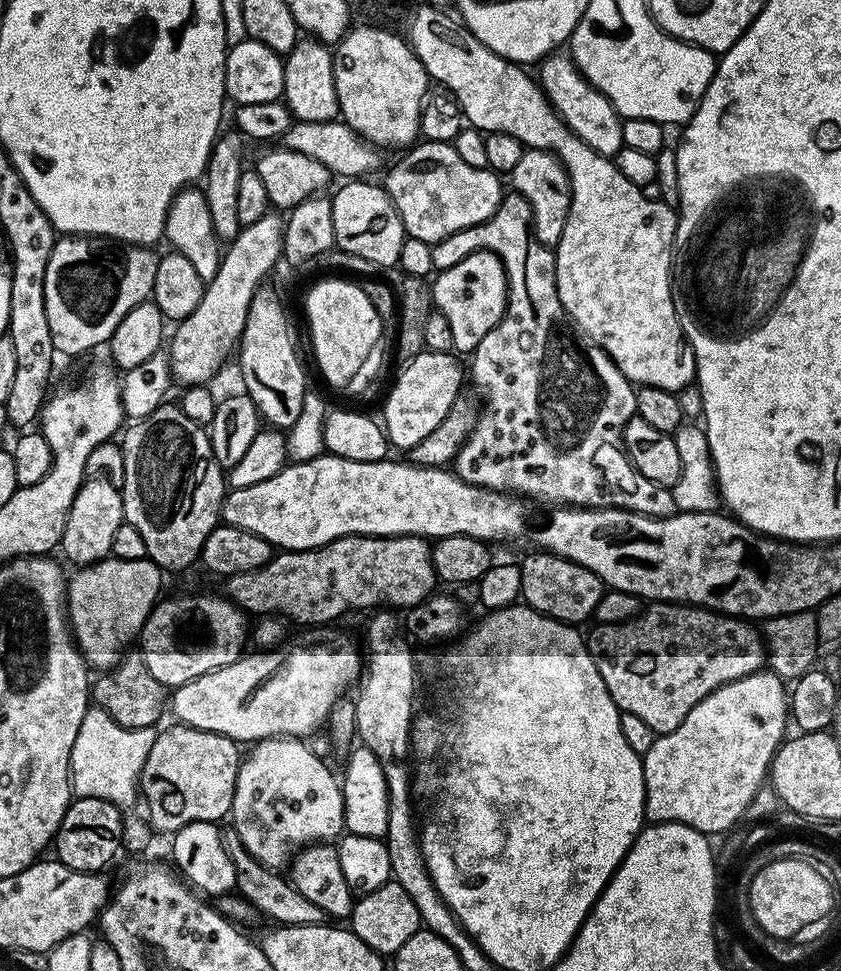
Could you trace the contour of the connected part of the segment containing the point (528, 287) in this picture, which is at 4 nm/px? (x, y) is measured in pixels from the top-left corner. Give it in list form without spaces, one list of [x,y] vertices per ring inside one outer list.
[[[514,190],[509,191],[504,199],[500,201],[498,210],[486,222],[478,222],[474,226],[466,226],[466,230],[458,230],[446,238],[442,238],[436,244],[432,245],[432,254],[434,256],[434,269],[436,272],[446,270],[462,258],[466,258],[475,252],[492,252],[502,262],[504,273],[508,279],[509,293],[514,294],[514,298],[509,299],[508,308],[504,312],[502,321],[502,330],[492,332],[486,338],[482,338],[478,349],[478,356],[484,359],[484,364],[476,364],[472,368],[472,384],[476,387],[478,395],[484,399],[484,408],[479,409],[476,417],[476,425],[471,434],[466,438],[466,442],[458,450],[454,461],[454,472],[460,476],[466,483],[473,484],[476,487],[488,488],[490,491],[515,494],[517,497],[525,498],[529,496],[532,500],[541,500],[544,504],[554,504],[553,506],[571,505],[578,508],[621,508],[624,511],[634,511],[640,515],[652,516],[654,519],[666,519],[678,512],[674,498],[669,489],[662,487],[661,484],[650,482],[650,478],[642,478],[642,474],[636,472],[636,468],[628,460],[628,455],[624,453],[622,447],[622,433],[626,422],[636,416],[636,388],[631,380],[627,380],[618,370],[614,361],[605,354],[600,345],[589,340],[587,336],[581,334],[570,323],[567,315],[551,316],[548,312],[540,312],[538,305],[532,301],[532,291],[544,280],[544,272],[540,268],[532,268],[528,272],[528,251],[534,248],[534,237],[532,235],[532,211],[526,198]]]

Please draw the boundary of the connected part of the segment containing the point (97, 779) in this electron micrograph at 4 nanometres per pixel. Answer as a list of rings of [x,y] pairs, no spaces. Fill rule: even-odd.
[[[89,707],[88,713],[82,718],[82,726],[78,730],[78,738],[74,742],[72,751],[72,790],[77,797],[89,796],[90,798],[102,798],[109,800],[121,810],[135,805],[138,800],[140,787],[140,771],[146,762],[146,754],[150,754],[150,746],[154,746],[156,732],[151,728],[124,728],[110,714],[106,714],[101,708]]]

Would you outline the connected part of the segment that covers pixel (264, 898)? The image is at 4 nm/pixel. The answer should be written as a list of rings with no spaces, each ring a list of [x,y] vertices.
[[[231,826],[225,827],[222,835],[226,846],[226,854],[230,854],[230,862],[234,862],[235,891],[243,900],[250,902],[261,917],[269,916],[272,919],[269,921],[275,922],[280,926],[325,923],[326,913],[318,906],[314,906],[314,902],[310,902],[310,898],[306,898],[298,891],[287,875],[267,868],[265,864],[254,859],[246,850],[246,846],[242,846],[238,834]]]

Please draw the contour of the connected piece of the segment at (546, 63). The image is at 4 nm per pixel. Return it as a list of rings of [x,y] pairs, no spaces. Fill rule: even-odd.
[[[552,54],[539,61],[540,76],[538,83],[552,108],[564,119],[564,125],[572,131],[586,146],[593,148],[599,156],[615,157],[624,147],[622,142],[622,119],[616,107],[607,100],[598,89],[587,80],[579,70],[571,55]]]

